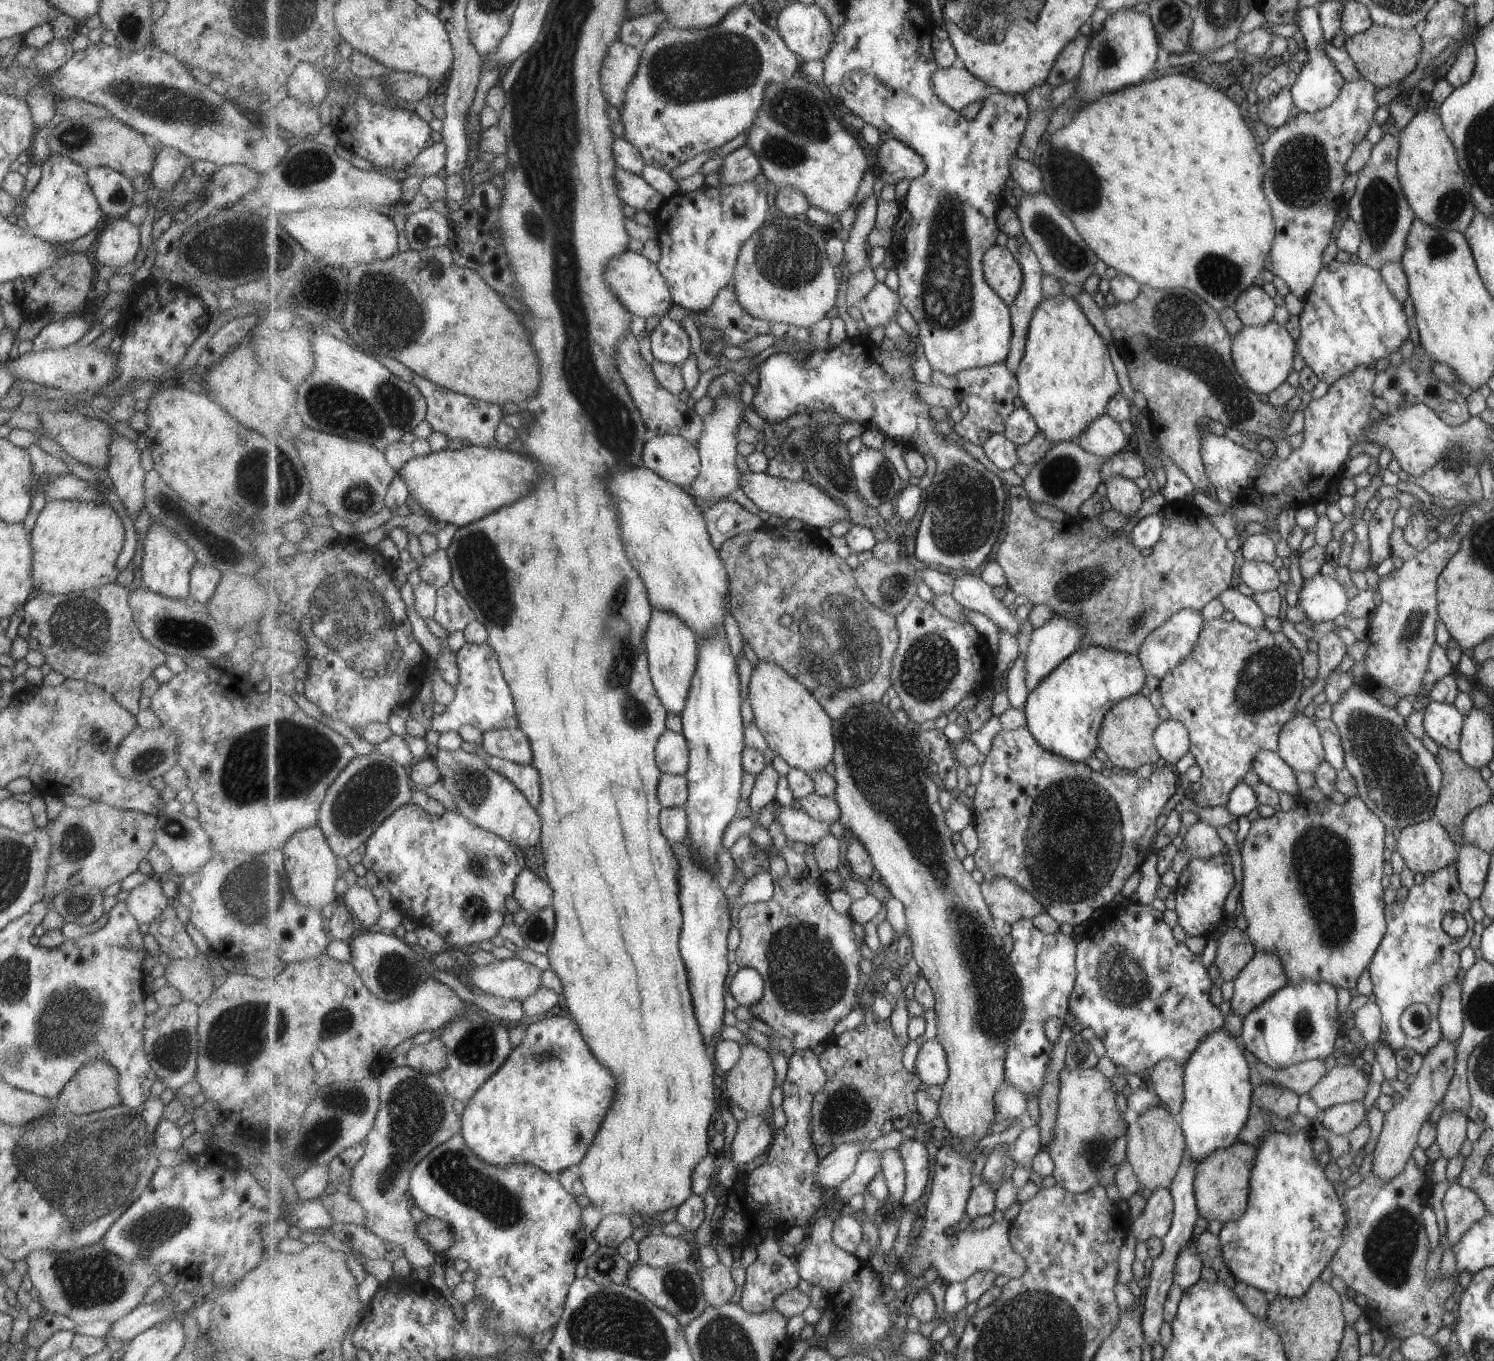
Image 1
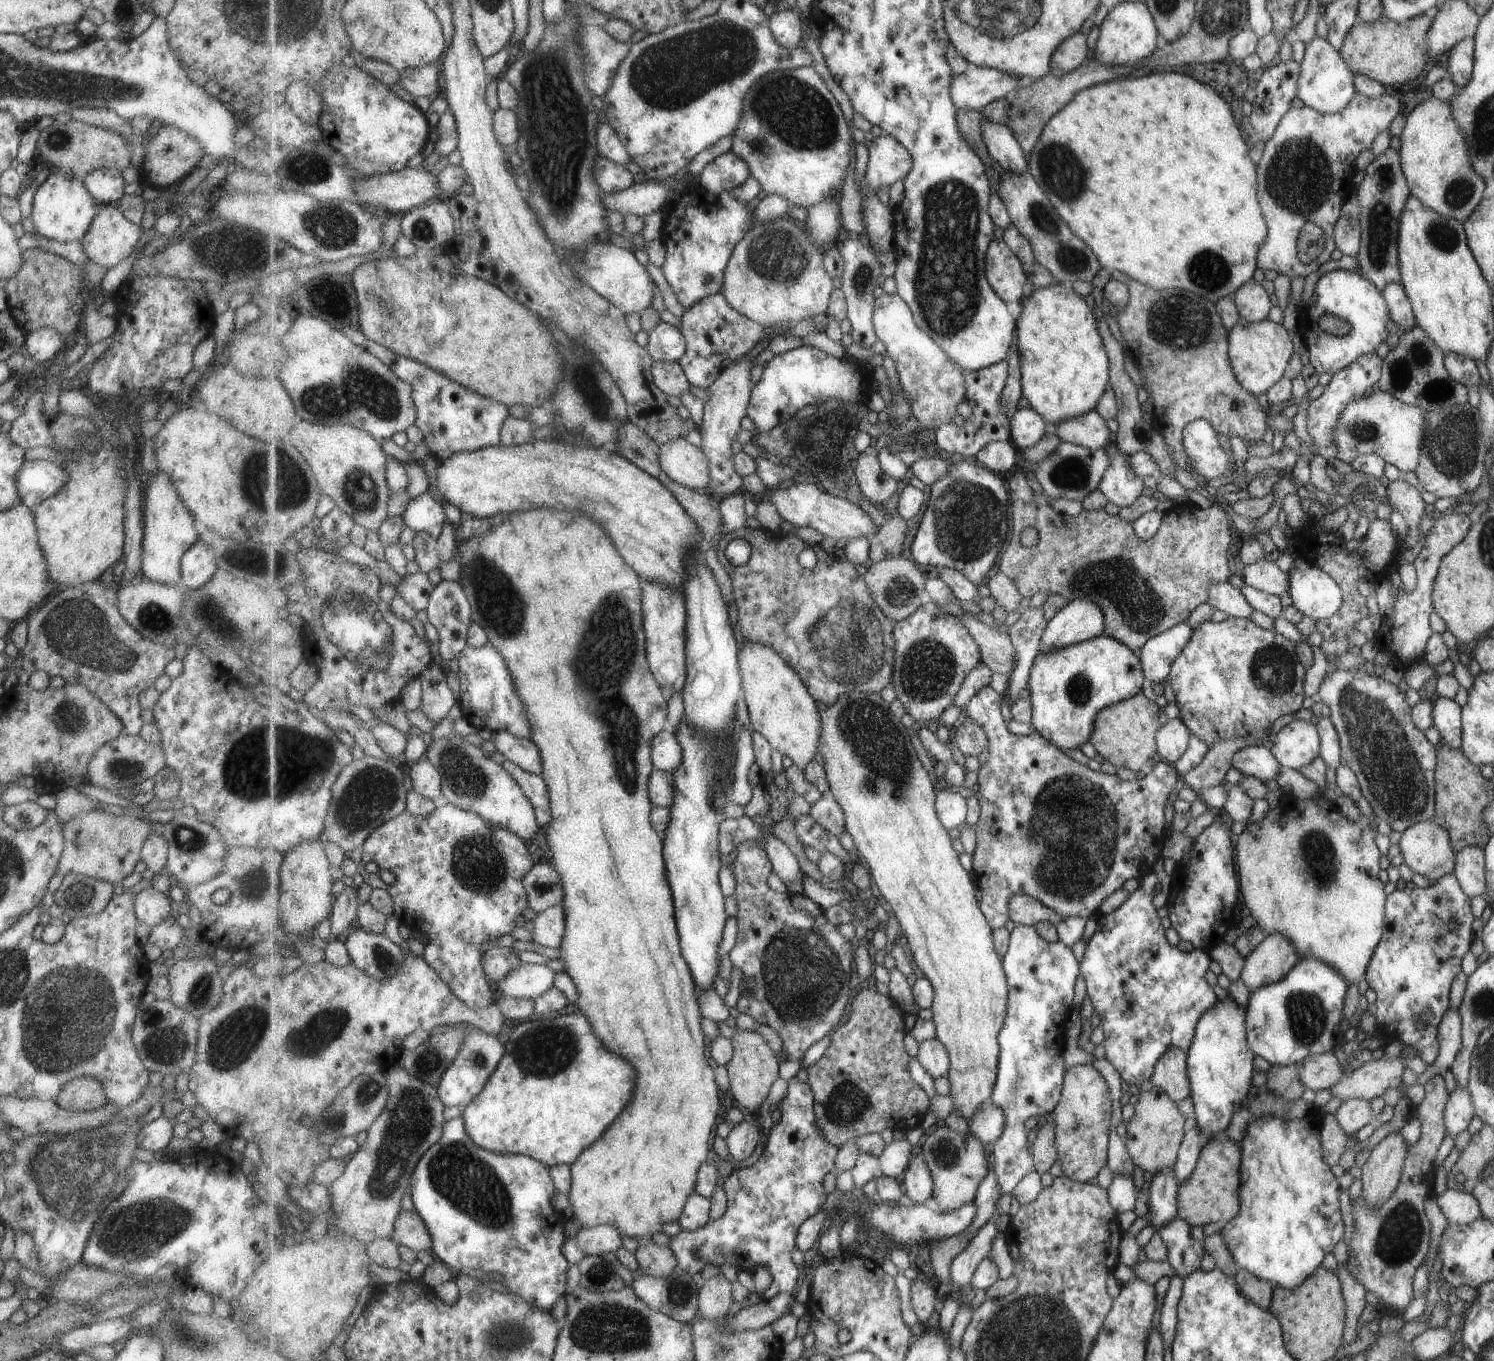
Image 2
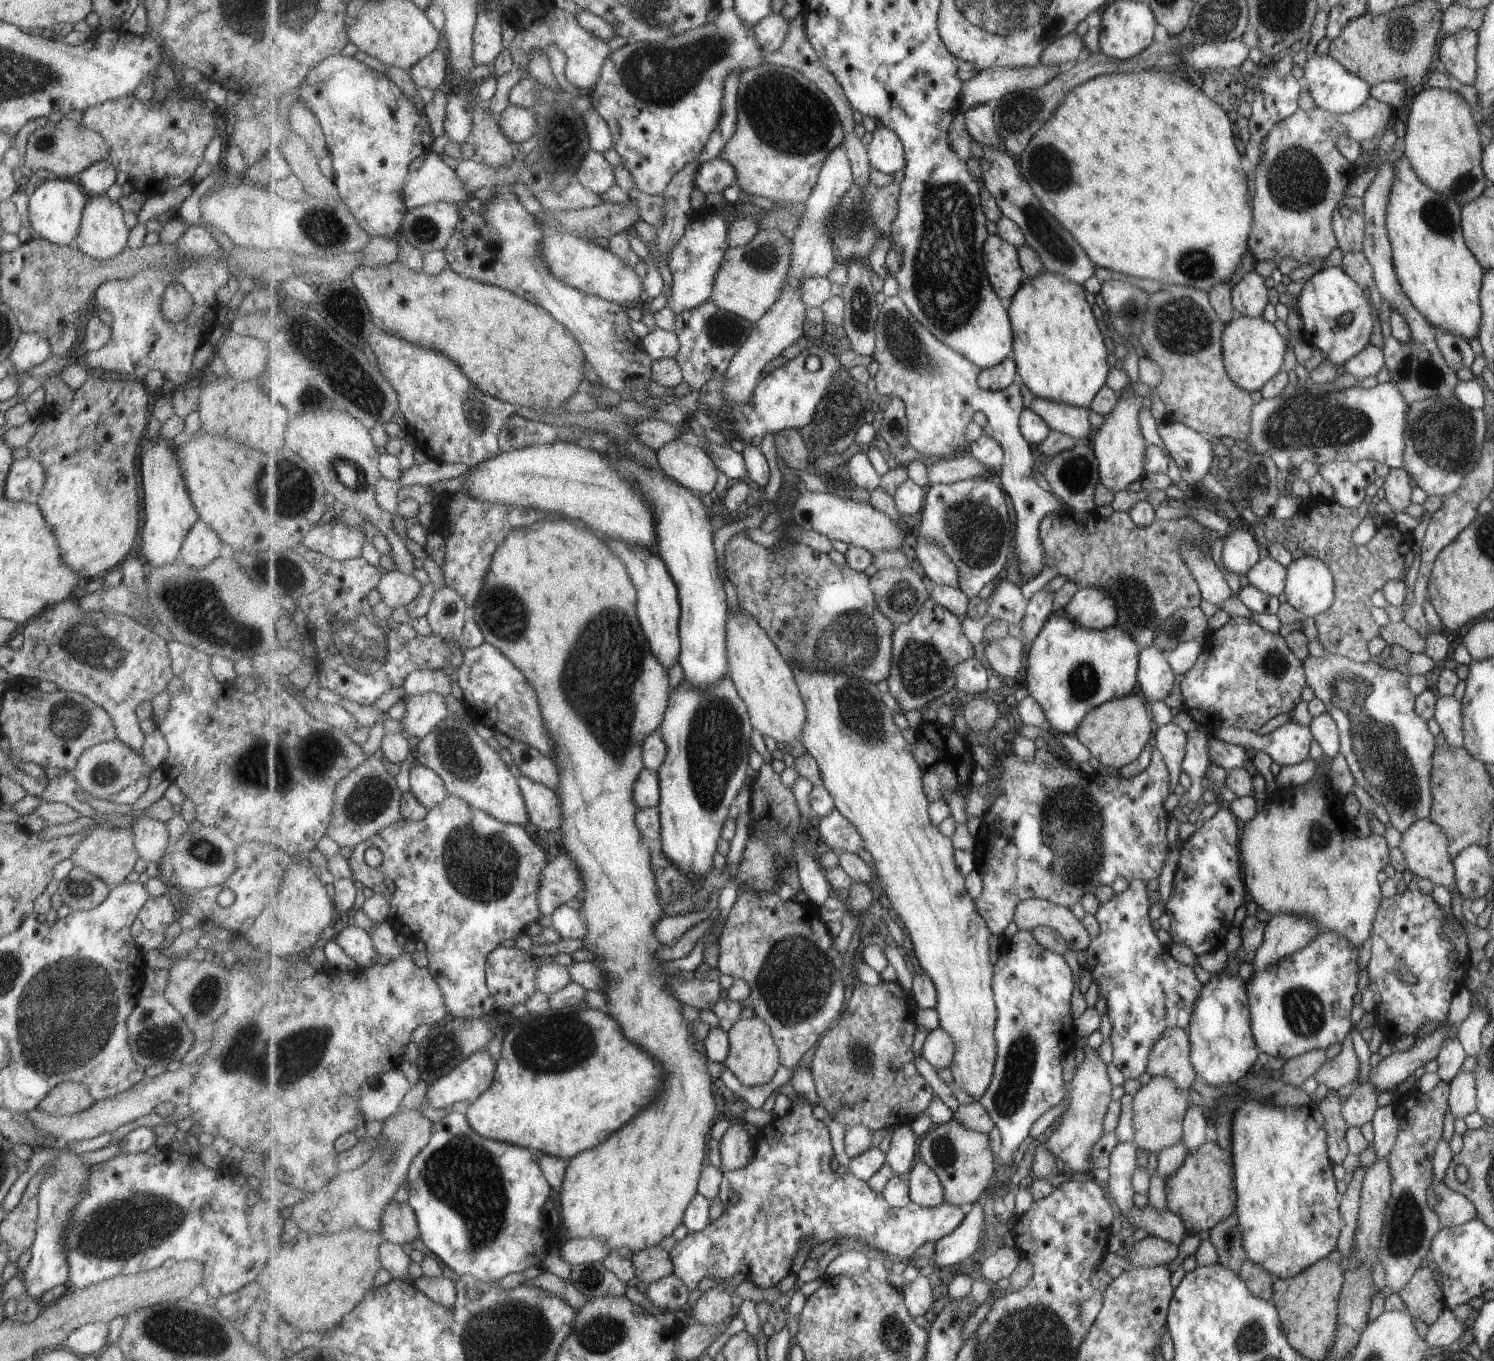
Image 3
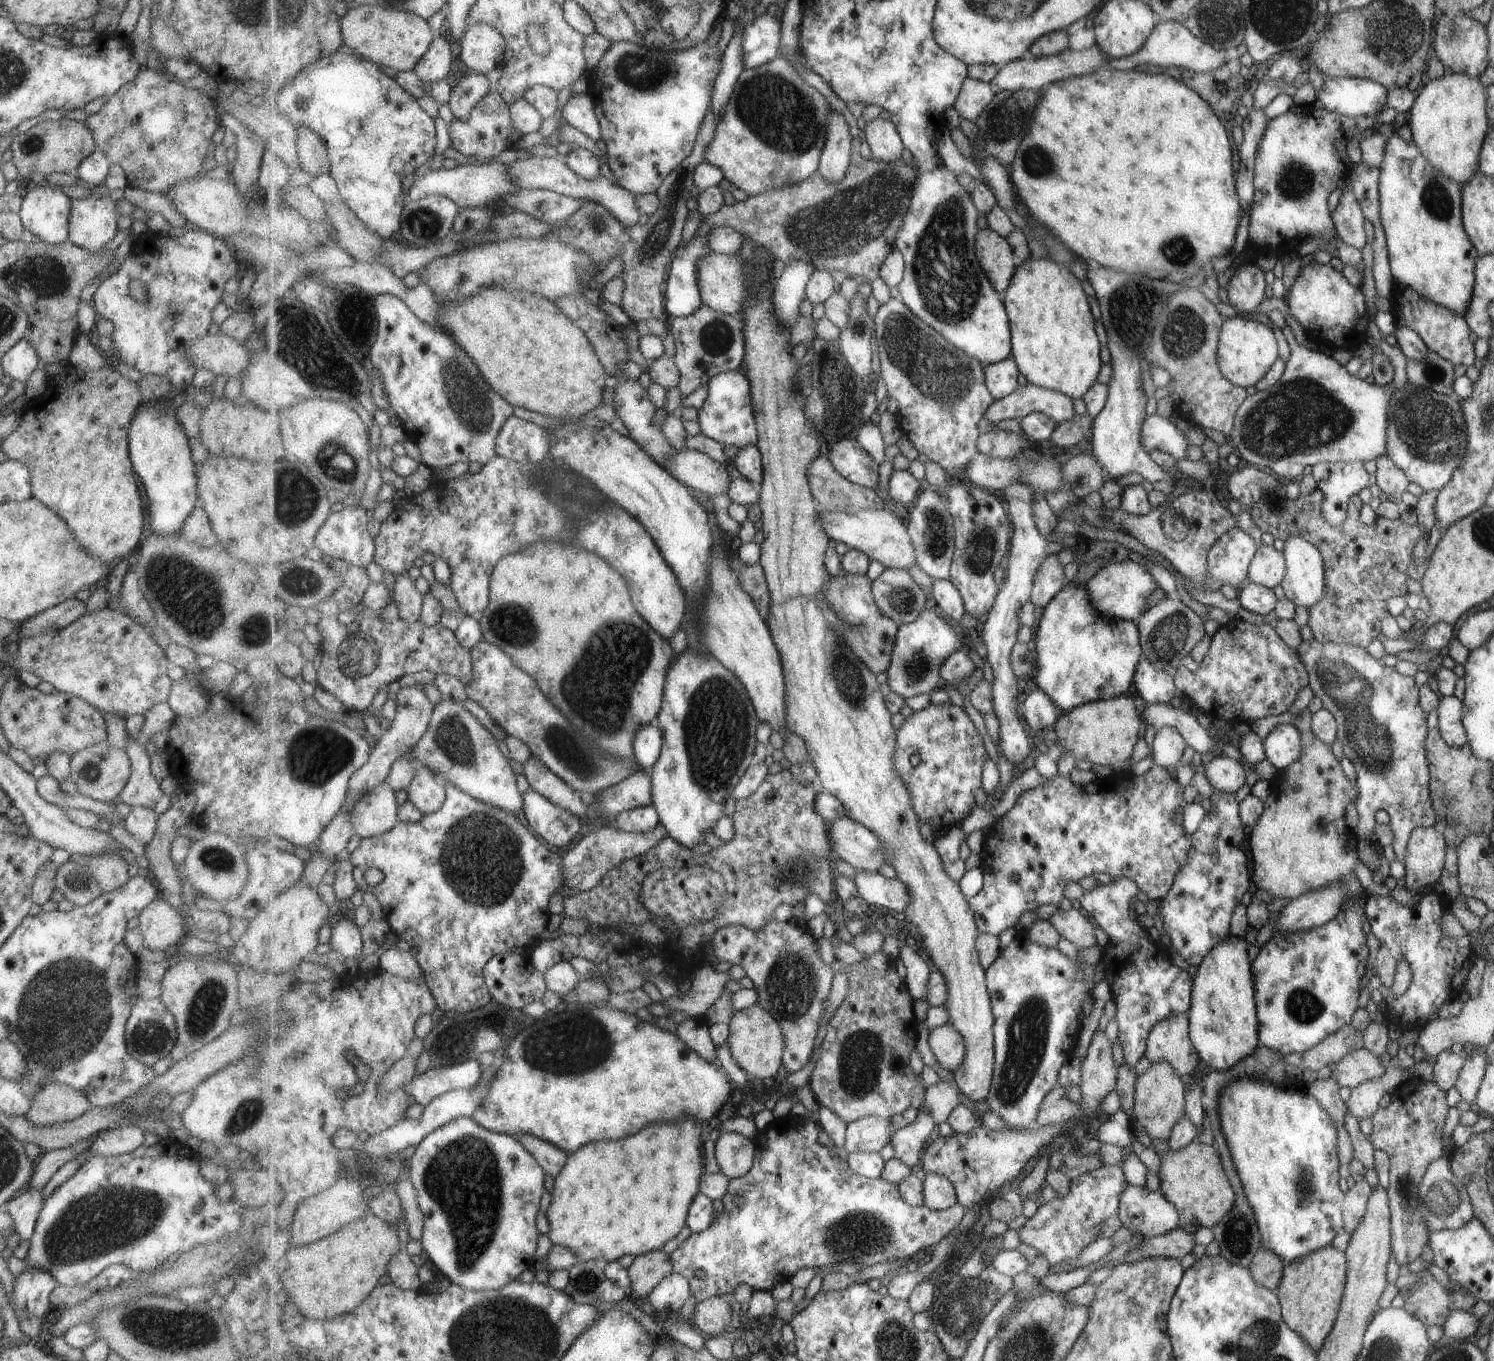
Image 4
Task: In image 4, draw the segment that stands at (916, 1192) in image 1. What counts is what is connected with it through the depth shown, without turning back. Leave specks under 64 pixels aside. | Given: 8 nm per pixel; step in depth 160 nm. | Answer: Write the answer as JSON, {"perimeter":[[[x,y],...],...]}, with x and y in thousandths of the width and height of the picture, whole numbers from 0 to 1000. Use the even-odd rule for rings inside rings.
{"perimeter":[[[618,860],[616,863],[618,868],[619,885],[624,889],[631,890],[641,884],[641,877],[636,866]]]}

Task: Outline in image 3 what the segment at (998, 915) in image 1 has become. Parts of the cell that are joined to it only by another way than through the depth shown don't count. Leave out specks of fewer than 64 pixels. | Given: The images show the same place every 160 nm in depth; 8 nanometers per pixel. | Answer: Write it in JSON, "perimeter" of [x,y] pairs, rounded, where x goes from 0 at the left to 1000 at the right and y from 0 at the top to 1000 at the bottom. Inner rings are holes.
{"perimeter":[[[687,661],[680,669],[681,682],[691,684],[695,680],[701,680],[708,683],[716,694],[717,698],[722,699],[730,694],[724,677],[720,675],[716,667],[705,664],[699,661]]]}

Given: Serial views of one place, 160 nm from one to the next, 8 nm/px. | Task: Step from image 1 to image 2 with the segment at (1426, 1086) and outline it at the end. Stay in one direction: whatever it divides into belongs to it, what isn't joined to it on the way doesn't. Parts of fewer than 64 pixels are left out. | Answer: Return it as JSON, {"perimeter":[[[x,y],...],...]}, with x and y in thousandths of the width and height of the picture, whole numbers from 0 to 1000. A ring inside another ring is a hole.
{"perimeter":[[[936,832],[928,834],[910,857],[910,880],[916,887],[922,887],[936,871],[943,841]]]}

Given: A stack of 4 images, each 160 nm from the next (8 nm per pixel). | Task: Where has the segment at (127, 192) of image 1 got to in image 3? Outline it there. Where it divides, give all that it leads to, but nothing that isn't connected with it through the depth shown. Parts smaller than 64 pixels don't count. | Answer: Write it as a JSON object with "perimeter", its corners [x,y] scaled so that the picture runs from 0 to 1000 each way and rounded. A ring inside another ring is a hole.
{"perimeter":[[[67,118],[56,123],[50,132],[60,145],[69,143],[77,134],[78,126],[73,118]]]}

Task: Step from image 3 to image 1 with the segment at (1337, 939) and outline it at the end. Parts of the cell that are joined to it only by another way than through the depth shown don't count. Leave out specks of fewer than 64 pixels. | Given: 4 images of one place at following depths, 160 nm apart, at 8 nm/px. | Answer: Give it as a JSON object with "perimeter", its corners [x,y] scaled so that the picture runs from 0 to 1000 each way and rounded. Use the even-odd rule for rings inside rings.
{"perimeter":[[[862,722],[831,748],[830,764],[841,780],[852,785],[875,778],[886,778],[891,774],[896,758],[897,747],[894,739],[894,725],[889,722]]]}

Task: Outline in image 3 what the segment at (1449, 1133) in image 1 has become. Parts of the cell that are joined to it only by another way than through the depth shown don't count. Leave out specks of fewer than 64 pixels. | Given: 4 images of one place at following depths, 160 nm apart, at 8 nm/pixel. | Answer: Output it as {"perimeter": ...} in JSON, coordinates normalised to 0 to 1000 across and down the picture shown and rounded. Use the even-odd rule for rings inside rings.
{"perimeter":[[[977,787],[971,794],[971,817],[973,821],[980,821],[988,816],[988,796],[985,787]]]}

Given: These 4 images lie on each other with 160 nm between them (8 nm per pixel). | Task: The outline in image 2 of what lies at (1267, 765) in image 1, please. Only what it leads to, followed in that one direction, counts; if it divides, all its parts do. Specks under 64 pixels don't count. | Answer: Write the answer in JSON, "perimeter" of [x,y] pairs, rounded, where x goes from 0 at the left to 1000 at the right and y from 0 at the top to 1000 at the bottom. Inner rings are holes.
{"perimeter":[[[837,547],[825,554],[823,563],[831,569],[842,572],[843,574],[853,572],[857,564],[851,553],[847,547]]]}

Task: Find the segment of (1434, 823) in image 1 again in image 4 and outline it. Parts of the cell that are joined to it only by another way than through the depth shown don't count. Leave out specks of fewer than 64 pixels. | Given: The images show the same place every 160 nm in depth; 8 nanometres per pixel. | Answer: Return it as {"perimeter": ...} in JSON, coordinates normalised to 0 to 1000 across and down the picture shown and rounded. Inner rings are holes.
{"perimeter":[[[949,608],[944,613],[941,619],[941,629],[939,630],[940,645],[941,653],[944,656],[950,653],[961,652],[963,643],[966,638],[966,628],[967,627],[968,616],[963,608]]]}

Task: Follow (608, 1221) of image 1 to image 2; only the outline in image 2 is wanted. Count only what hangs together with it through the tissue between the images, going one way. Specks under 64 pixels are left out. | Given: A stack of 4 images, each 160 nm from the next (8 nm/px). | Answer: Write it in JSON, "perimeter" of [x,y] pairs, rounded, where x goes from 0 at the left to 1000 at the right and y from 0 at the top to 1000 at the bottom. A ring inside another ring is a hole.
{"perimeter":[[[410,900],[389,902],[385,909],[387,917],[392,923],[405,923],[405,921],[412,921],[417,916],[417,908]]]}

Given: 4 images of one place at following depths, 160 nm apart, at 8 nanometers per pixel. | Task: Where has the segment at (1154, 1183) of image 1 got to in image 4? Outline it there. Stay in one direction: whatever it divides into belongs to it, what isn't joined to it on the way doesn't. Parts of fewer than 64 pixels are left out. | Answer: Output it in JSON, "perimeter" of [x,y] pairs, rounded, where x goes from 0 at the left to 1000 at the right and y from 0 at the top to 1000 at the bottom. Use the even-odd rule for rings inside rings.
{"perimeter":[[[773,780],[764,789],[760,790],[759,795],[758,819],[760,826],[772,836],[782,836],[783,830],[791,821],[792,816],[792,796],[789,791],[785,788],[785,783],[781,780]]]}

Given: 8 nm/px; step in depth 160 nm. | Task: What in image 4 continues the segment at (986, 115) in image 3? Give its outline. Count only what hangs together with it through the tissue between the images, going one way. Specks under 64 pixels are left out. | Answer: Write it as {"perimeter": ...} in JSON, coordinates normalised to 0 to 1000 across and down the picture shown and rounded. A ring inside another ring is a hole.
{"perimeter":[[[649,56],[645,61],[644,68],[642,68],[638,79],[642,82],[643,86],[654,90],[655,85],[663,76],[667,68],[663,61]]]}

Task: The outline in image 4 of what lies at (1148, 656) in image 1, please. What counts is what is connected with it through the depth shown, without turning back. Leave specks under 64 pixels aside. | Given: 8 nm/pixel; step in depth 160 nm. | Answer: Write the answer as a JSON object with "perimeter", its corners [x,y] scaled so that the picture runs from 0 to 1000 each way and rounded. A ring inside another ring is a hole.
{"perimeter":[[[763,484],[760,492],[759,504],[768,517],[782,517],[786,511],[785,497],[773,491],[768,484]]]}

